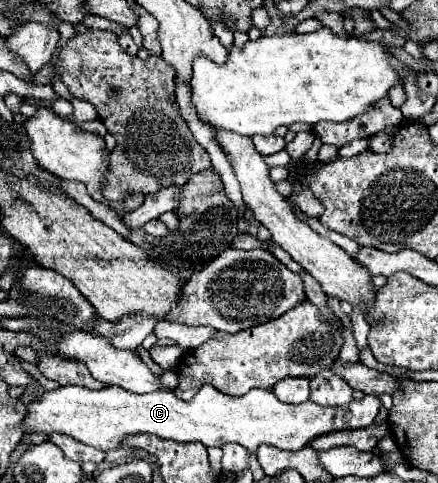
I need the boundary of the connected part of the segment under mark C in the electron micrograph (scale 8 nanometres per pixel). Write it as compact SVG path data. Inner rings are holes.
M205 384L189 402L179 400L173 392L149 392L133 394L119 386L105 386L101 390L85 390L81 386L61 386L45 392L37 398L21 398L27 404L27 414L21 428L29 434L67 434L87 446L99 450L115 450L133 434L153 434L163 440L175 442L201 442L203 446L223 446L237 442L249 452L257 452L261 444L281 450L299 450L307 446L313 436L321 436L333 430L365 428L371 426L381 400L377 396L365 396L363 400L351 400L347 406L321 408L311 404L285 404L277 400L271 390L251 390L241 398L221 394L217 388Z

